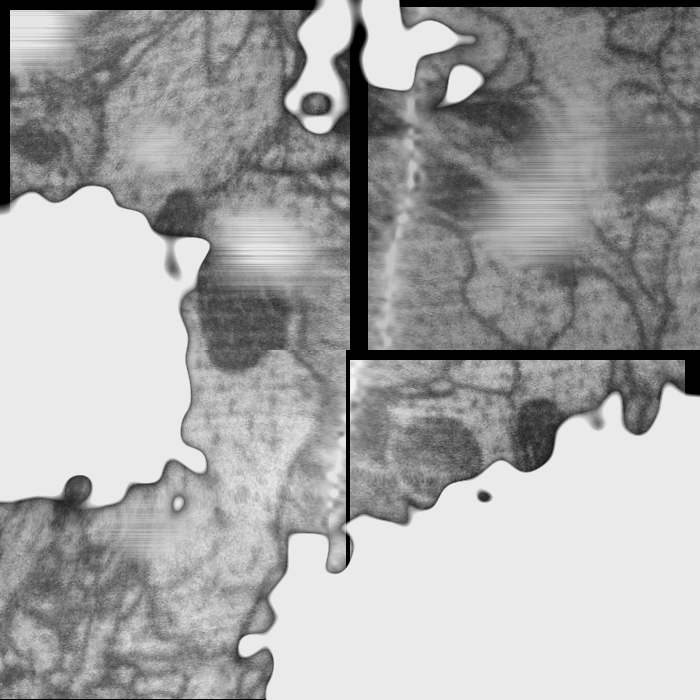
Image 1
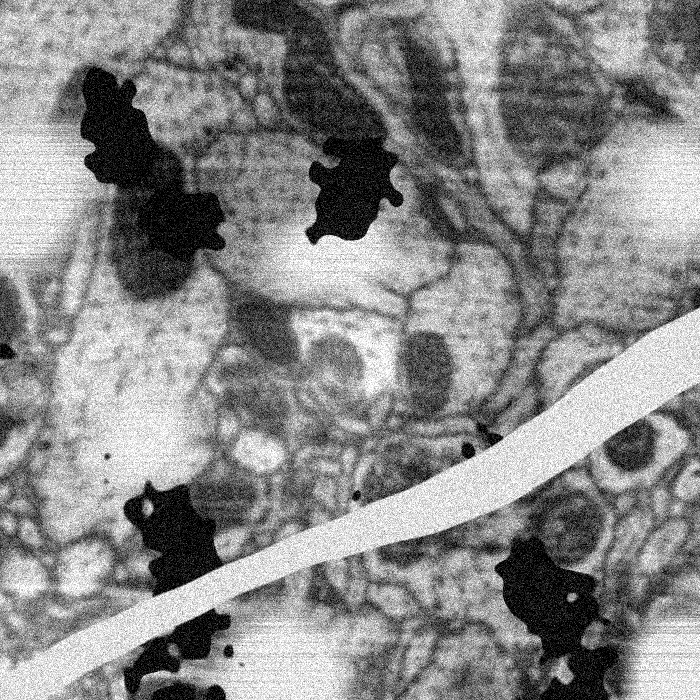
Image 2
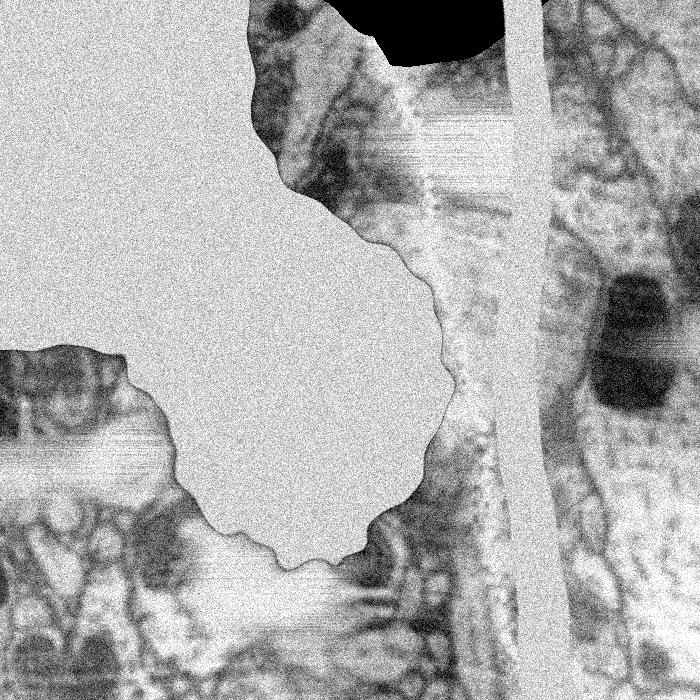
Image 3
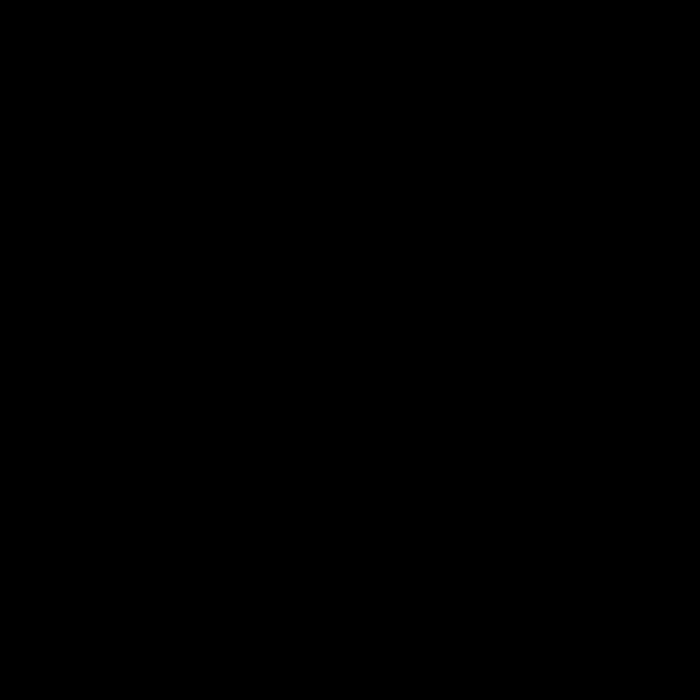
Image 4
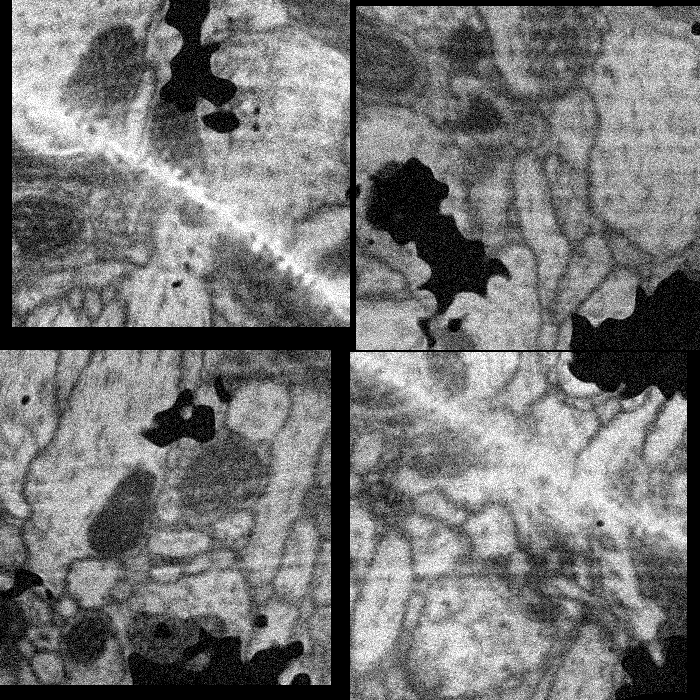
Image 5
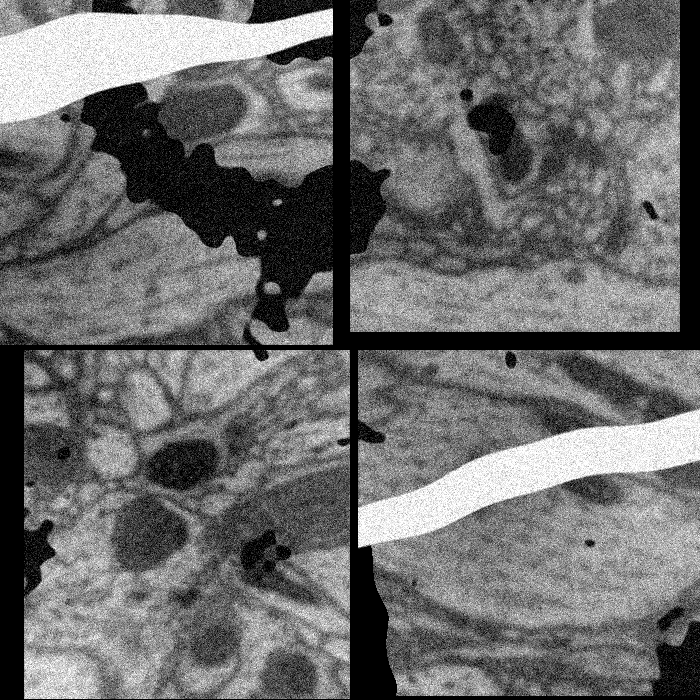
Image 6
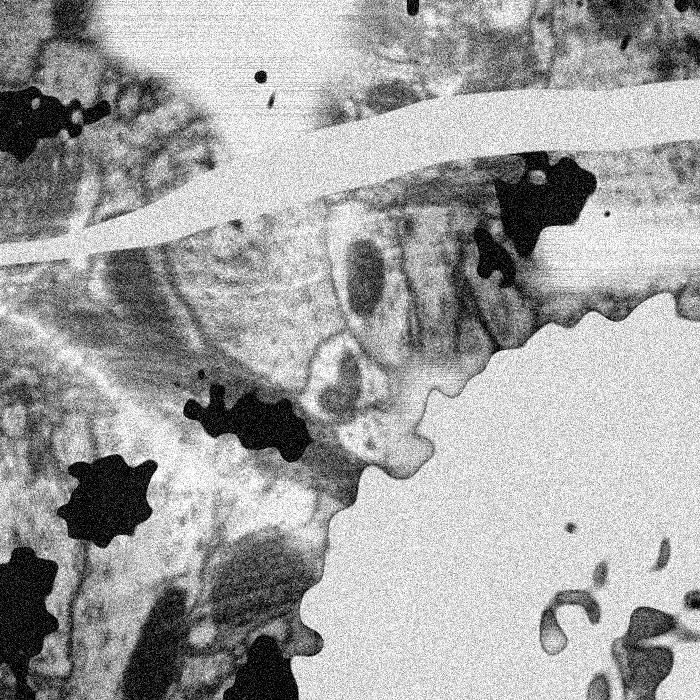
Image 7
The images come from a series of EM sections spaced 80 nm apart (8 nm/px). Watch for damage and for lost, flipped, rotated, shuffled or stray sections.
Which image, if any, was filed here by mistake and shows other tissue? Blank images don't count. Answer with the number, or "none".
6

